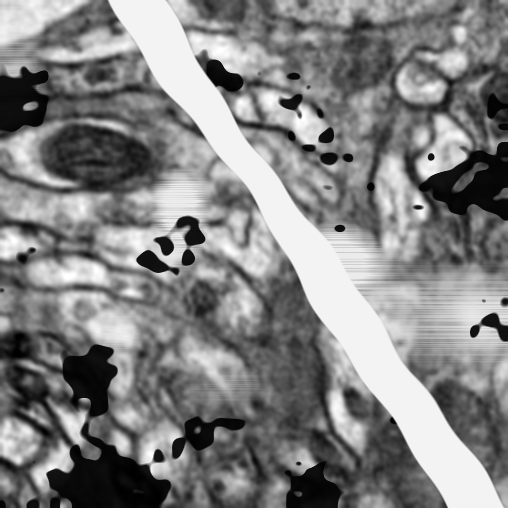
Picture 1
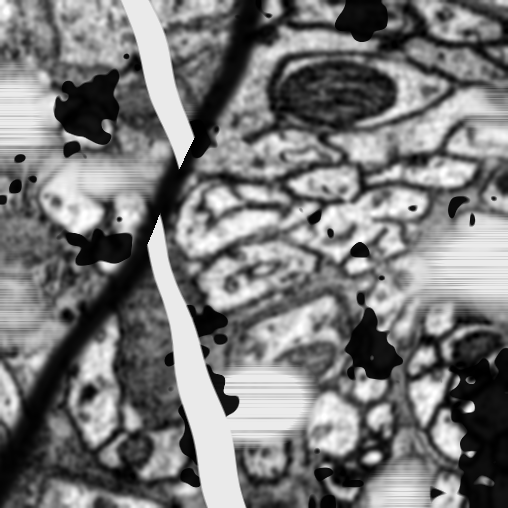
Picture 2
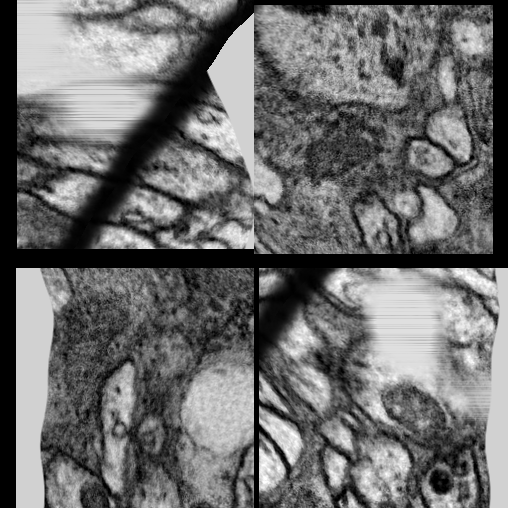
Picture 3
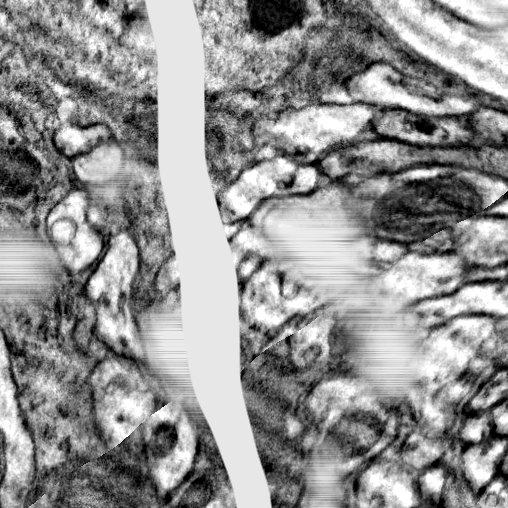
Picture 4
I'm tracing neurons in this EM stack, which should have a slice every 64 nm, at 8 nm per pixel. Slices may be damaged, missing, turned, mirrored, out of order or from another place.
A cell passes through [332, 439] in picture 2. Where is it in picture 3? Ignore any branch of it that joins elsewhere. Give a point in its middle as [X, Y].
[380, 476]

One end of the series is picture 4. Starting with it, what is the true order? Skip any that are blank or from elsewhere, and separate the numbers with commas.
4, 1, 2, 3

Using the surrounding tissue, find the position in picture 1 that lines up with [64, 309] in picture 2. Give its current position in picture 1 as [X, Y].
[457, 255]

